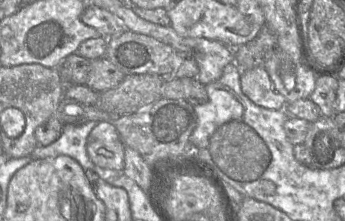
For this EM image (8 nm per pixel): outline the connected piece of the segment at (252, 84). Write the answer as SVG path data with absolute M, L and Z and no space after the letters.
M264 66L242 71L243 93L255 104L273 110L285 110L286 98L280 94Z

